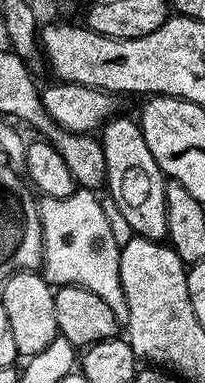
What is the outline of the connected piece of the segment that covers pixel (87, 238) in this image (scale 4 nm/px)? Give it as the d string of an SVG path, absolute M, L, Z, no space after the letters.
M77 189L70 199L39 200L40 224L44 234L44 258L42 274L44 279L57 287L81 287L98 293L110 309L114 309L117 319L128 317L126 293L120 284L121 244L114 241L110 233L110 221L102 213L102 205L97 192L92 189Z

